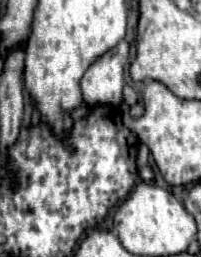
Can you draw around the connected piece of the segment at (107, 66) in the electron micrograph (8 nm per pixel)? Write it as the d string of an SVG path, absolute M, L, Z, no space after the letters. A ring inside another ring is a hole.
M121 41L97 61L89 65L81 79L81 91L87 105L121 105L123 101L123 69L129 59L129 43Z

